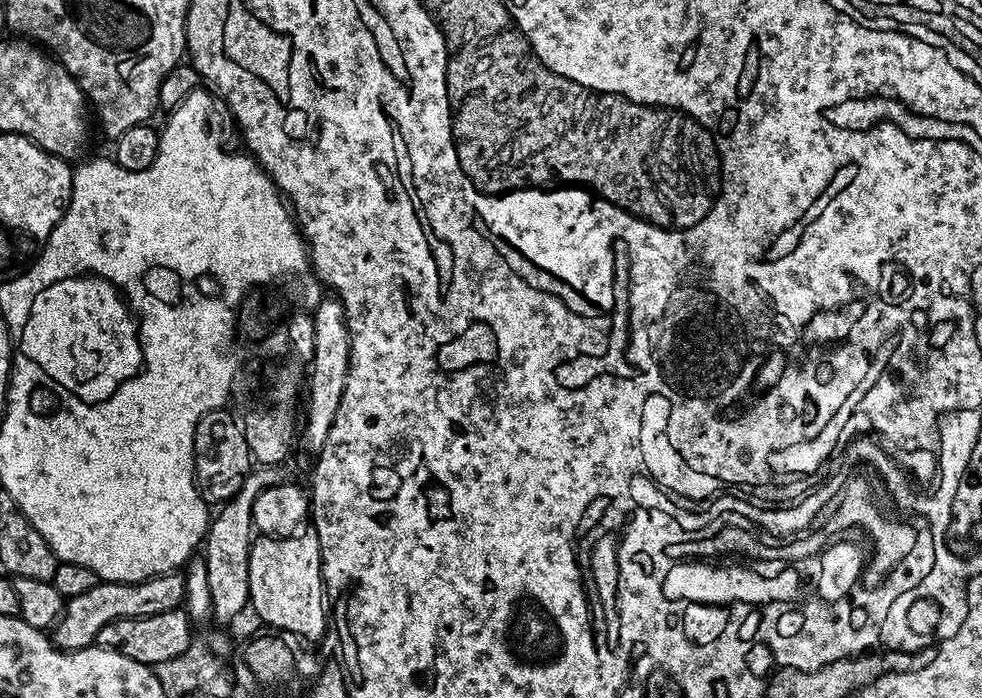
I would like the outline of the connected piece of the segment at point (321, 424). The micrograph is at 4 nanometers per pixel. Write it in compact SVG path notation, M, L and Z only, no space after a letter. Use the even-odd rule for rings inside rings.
M335 298L321 300L314 313L314 330L316 345L310 363L310 383L308 392L308 444L312 450L318 450L326 442L326 434L330 434L332 419L342 398L342 390L348 377L348 359L350 358L350 338L348 322L344 318L344 307ZM312 380L312 385L311 384Z

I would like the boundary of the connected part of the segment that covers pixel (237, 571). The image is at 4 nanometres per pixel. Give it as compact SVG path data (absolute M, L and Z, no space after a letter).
M252 470L240 492L220 504L220 513L211 517L210 527L202 544L202 558L206 561L206 574L210 574L212 615L217 621L232 620L243 608L249 607L250 550L254 539L252 507L255 505L256 496L264 488L277 483L278 476L274 473L276 472L272 470Z

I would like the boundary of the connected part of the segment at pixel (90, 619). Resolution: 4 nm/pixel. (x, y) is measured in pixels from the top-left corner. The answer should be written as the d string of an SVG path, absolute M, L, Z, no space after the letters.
M179 571L163 572L160 576L151 576L149 580L139 580L133 584L119 584L113 580L97 582L86 594L78 594L71 597L65 603L60 619L56 621L50 632L50 639L58 648L66 652L77 652L79 648L91 648L96 644L96 635L102 626L106 626L111 620L118 620L120 617L142 618L154 614L166 614L177 611L184 603L184 578Z

